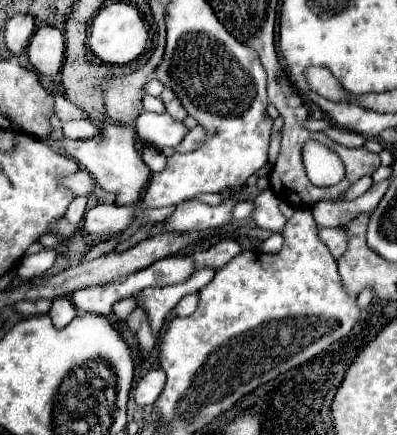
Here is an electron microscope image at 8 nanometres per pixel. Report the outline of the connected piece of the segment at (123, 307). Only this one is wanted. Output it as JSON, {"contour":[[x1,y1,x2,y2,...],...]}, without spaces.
{"contour":[[125,298,125,300,121,300,121,302,117,302,115,304,115,316,117,316,117,322,121,322,121,320,125,320,133,310,135,310,135,298]]}

